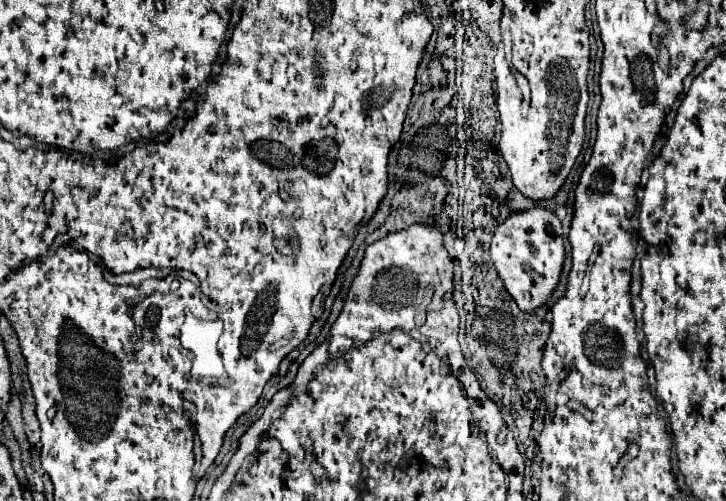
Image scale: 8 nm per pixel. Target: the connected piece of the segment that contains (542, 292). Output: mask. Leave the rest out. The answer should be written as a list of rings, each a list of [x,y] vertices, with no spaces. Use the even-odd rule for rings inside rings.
[[[544,206],[510,212],[510,216],[494,232],[490,260],[516,304],[526,312],[536,310],[550,298],[560,280],[564,264],[562,222]]]

